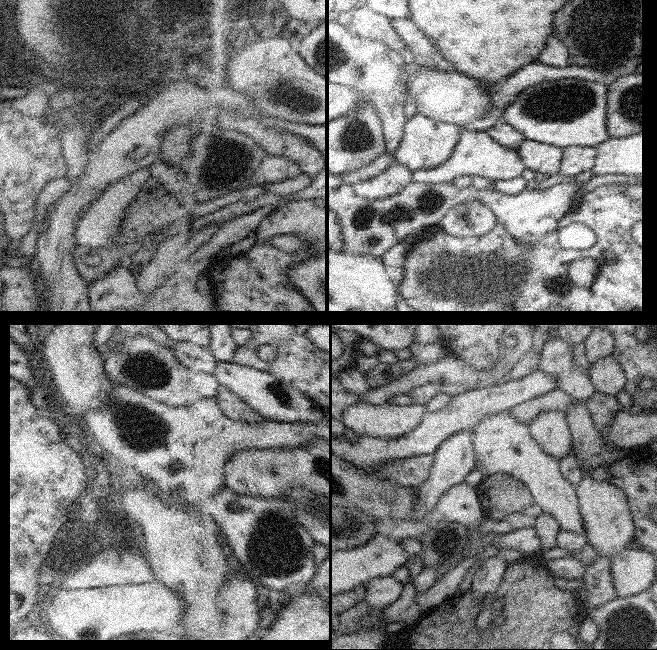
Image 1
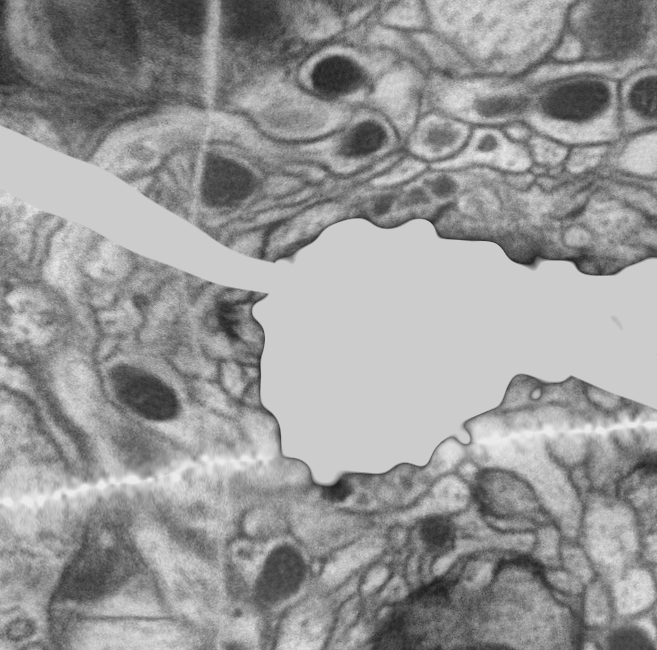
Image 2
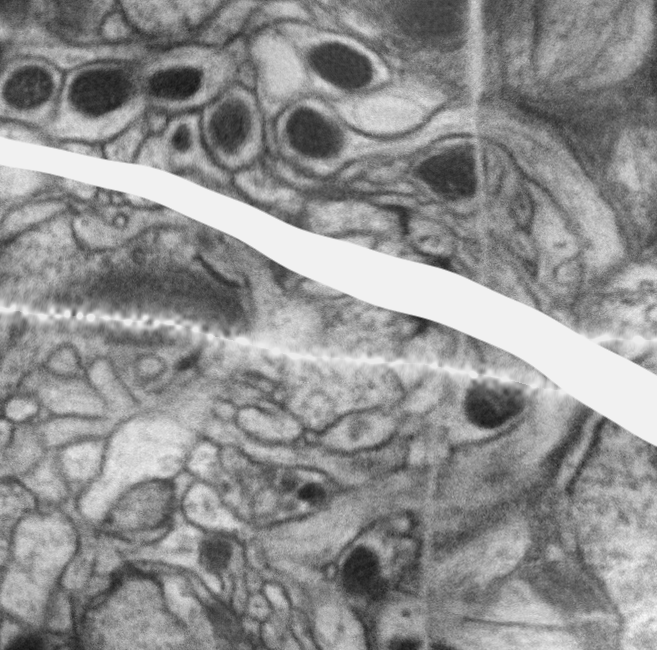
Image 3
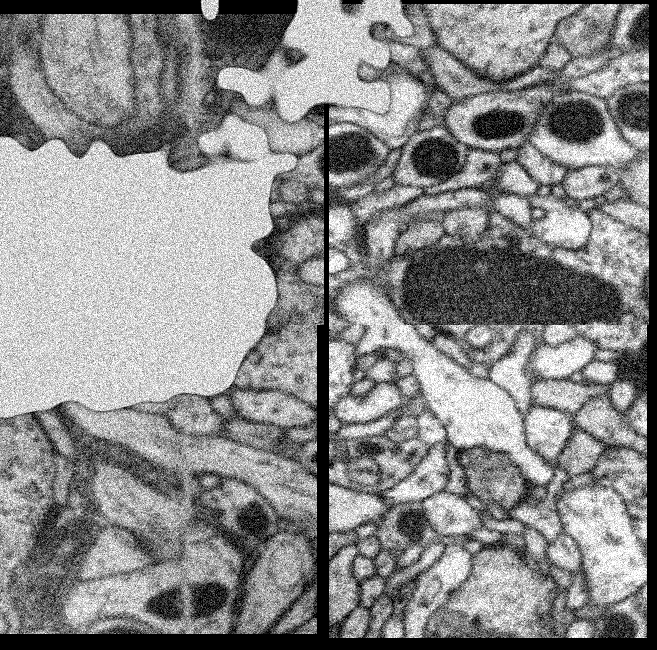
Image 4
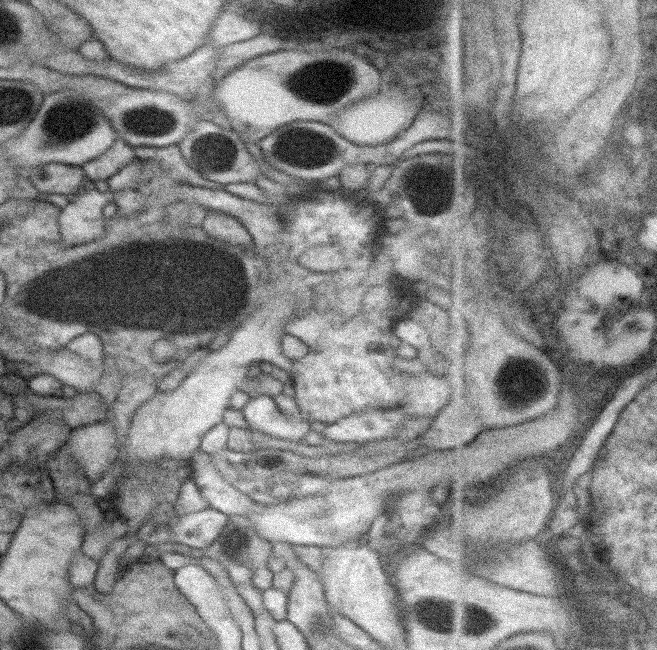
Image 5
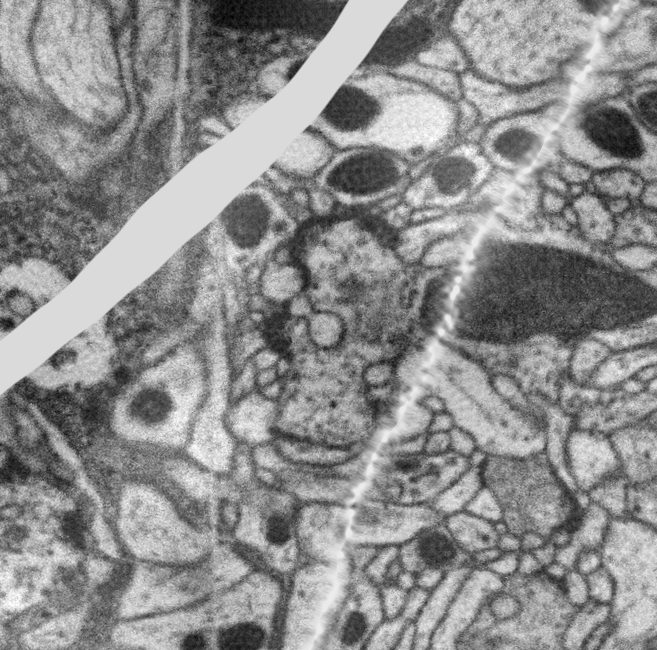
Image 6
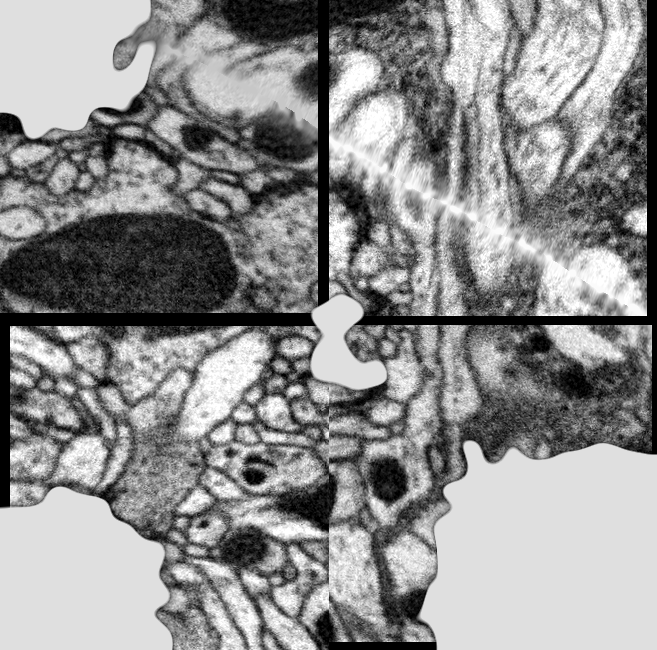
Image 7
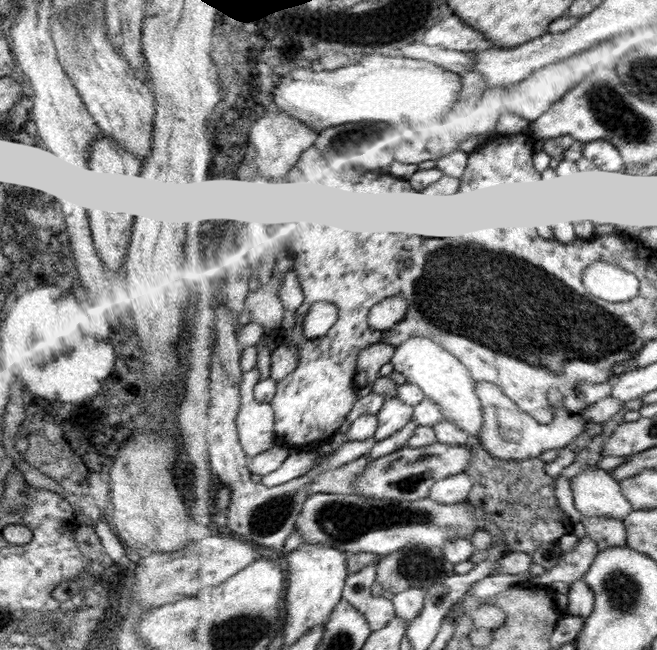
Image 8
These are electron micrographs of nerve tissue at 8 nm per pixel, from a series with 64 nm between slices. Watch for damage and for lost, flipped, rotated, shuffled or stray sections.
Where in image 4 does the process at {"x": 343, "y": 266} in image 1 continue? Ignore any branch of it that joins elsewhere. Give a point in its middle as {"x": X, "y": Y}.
{"x": 477, "y": 413}

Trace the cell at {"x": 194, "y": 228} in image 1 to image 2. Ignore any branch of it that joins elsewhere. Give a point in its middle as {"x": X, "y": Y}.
{"x": 402, "y": 203}

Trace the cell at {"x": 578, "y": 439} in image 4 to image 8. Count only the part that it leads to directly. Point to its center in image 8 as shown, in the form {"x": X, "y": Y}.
{"x": 610, "y": 533}

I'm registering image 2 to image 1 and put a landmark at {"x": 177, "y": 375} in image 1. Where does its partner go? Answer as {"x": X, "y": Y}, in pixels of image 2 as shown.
{"x": 189, "y": 410}

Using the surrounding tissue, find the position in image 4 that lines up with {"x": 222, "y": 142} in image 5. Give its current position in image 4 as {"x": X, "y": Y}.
{"x": 425, "y": 146}

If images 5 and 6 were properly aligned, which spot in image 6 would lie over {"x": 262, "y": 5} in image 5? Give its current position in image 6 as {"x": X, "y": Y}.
{"x": 407, "y": 29}

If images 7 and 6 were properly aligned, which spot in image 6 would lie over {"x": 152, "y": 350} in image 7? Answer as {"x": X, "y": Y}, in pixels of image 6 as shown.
{"x": 533, "y": 358}

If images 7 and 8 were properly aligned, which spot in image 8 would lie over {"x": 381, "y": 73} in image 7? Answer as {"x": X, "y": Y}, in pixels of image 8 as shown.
{"x": 275, "y": 92}

